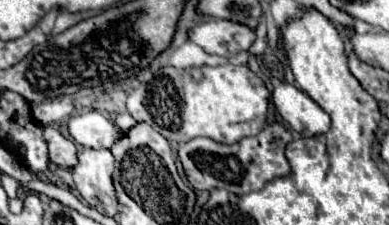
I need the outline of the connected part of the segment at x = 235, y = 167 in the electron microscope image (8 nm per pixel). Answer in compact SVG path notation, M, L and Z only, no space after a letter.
M279 123L267 125L257 137L245 137L239 143L223 145L207 137L195 137L179 147L179 159L185 175L195 189L227 189L235 195L245 195L263 189L263 185L275 177L287 177L291 167L285 159L285 145L293 139L291 131Z

